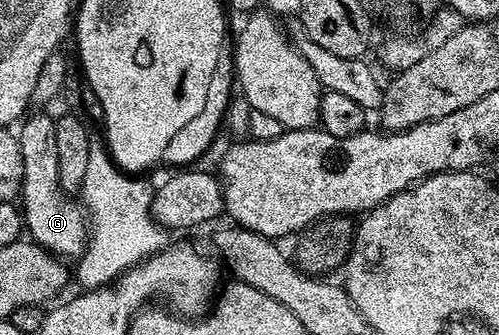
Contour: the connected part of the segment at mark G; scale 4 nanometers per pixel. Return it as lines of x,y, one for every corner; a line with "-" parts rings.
28,114
18,128
25,177
21,192
21,210
26,234
40,247
60,257
78,257
87,248
89,220
84,208
70,194
59,188
57,173
57,133
55,119
47,115

